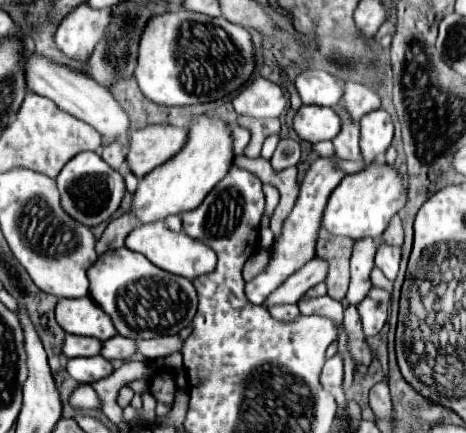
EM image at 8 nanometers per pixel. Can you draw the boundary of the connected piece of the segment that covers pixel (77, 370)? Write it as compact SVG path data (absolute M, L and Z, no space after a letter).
M87 357L87 359L69 359L67 373L77 383L93 383L113 373L113 365L105 361L105 357Z

